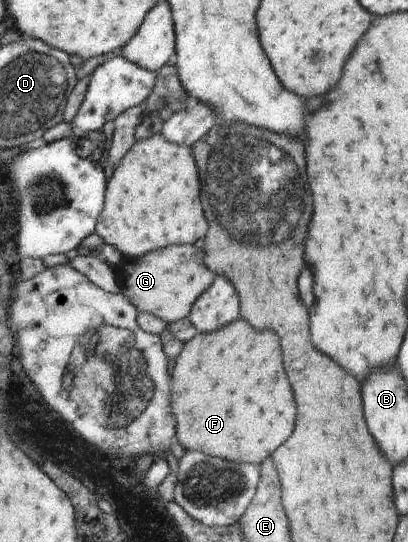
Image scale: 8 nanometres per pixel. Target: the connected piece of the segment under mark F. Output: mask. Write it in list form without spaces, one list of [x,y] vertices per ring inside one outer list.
[[[243,318],[237,320],[237,324],[229,324],[229,328],[221,328],[221,332],[219,330],[208,333],[198,332],[189,342],[183,343],[182,351],[176,359],[172,374],[172,408],[177,408],[177,440],[185,448],[189,446],[189,450],[201,450],[205,454],[211,454],[211,456],[217,456],[223,460],[253,463],[259,466],[267,456],[271,456],[291,436],[293,426],[295,426],[295,418],[297,418],[295,398],[293,398],[293,390],[291,390],[291,384],[287,380],[287,374],[283,370],[277,334],[269,332],[269,330],[255,330]]]

